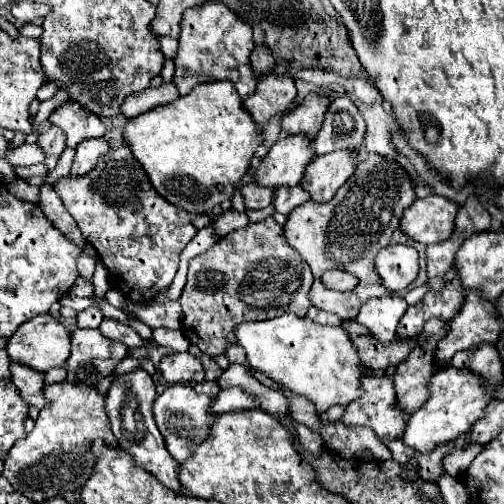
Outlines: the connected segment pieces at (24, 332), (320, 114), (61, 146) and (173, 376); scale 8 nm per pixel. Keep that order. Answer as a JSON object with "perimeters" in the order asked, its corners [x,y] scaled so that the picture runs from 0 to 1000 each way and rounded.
{"perimeters":[[[[91,621],[40,645],[36,661],[28,661],[24,677],[16,677],[12,696],[24,708],[24,716],[52,724],[60,732],[71,732],[79,740],[91,740],[103,728],[131,724],[131,712],[139,708],[139,657],[119,637],[111,637],[103,625]]],[[[611,185],[587,216],[571,220],[560,232],[563,264],[603,264],[615,276],[623,276],[639,252],[651,208],[655,208],[655,192]]],[[[103,248],[95,260],[87,260],[79,268],[75,284],[87,296],[87,304],[95,304],[95,308],[123,308],[123,300],[131,296],[131,272],[111,248]]],[[[349,700],[321,708],[313,724],[321,748],[337,760],[373,760],[373,756],[405,756],[405,728],[393,708],[381,700]]]]}

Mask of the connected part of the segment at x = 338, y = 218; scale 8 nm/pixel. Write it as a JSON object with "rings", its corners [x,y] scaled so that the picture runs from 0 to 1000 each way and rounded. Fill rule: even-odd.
{"rings":[[[730,304],[730,312],[722,312],[706,327],[702,347],[667,379],[659,399],[651,403],[607,399],[587,415],[579,415],[563,446],[563,462],[571,482],[583,494],[591,494],[591,502],[603,510],[603,518],[615,526],[623,542],[615,593],[631,613],[659,617],[679,637],[702,633],[714,609],[730,593],[766,585],[770,577],[754,565],[754,554],[742,542],[742,514],[758,490],[770,490],[782,482],[817,486],[833,502],[833,542],[806,569],[806,577],[845,562],[845,506],[841,506],[845,486],[813,474],[794,454],[794,435],[802,415],[813,411],[821,399],[825,399],[825,383],[821,383],[821,363],[813,347],[786,319],[758,312],[750,304]],[[647,534],[687,534],[690,542],[702,542],[714,554],[714,562],[706,573],[690,581],[647,573],[639,565],[639,542]]]}

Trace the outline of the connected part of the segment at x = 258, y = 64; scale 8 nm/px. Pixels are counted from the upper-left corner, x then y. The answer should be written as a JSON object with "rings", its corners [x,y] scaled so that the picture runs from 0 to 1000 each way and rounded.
{"rings":[[[508,89],[496,105],[496,125],[500,125],[500,137],[516,149],[516,145],[532,145],[532,141],[544,141],[548,125],[544,125],[544,113],[540,113],[540,101],[528,93],[528,89]]]}

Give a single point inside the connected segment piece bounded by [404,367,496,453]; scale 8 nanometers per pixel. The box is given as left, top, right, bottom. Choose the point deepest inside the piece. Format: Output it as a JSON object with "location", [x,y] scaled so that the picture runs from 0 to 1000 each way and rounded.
{"location":[909,790]}

